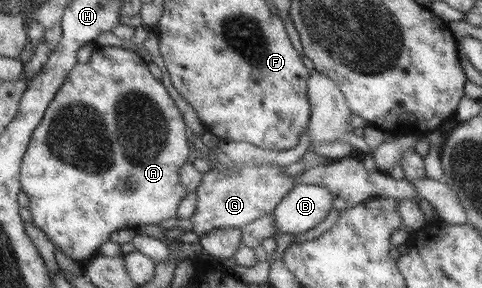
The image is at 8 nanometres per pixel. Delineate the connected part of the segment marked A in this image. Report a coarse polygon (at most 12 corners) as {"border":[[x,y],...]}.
{"border":[[132,49],[76,63],[20,167],[84,264],[176,217],[191,151]]}

